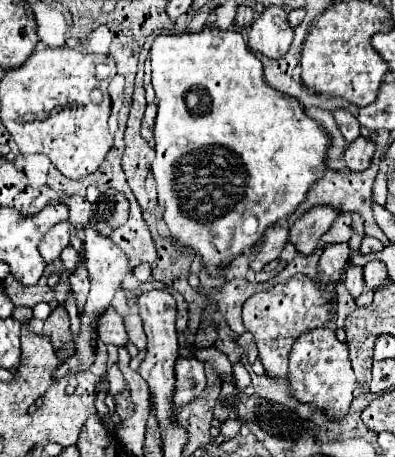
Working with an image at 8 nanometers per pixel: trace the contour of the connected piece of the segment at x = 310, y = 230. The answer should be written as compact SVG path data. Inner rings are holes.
M314 207L306 211L290 229L290 241L296 245L296 249L302 255L308 255L316 249L318 239L330 229L334 219L338 217L338 211L332 207Z

